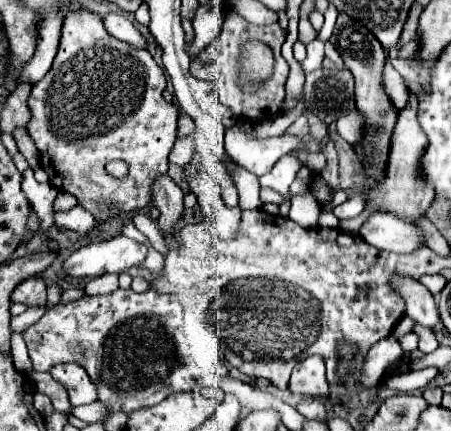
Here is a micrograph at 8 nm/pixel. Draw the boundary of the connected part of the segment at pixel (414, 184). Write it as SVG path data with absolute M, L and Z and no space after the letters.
M409 93L407 105L399 111L399 119L393 131L393 145L391 145L391 155L389 155L389 169L387 169L387 179L379 185L377 191L373 191L369 197L369 203L365 205L365 211L353 219L346 219L339 222L339 228L352 235L357 235L361 225L368 219L369 213L375 211L389 211L395 213L411 223L415 223L417 217L425 215L425 209L433 201L433 185L425 181L425 175L421 173L421 157L425 155L425 145L427 137L421 125L417 125L417 109L419 109L419 99L415 93Z

